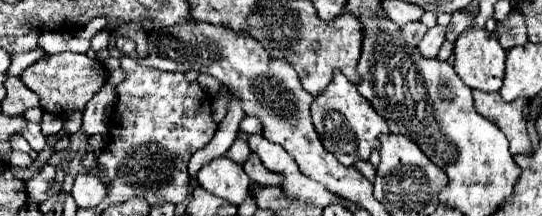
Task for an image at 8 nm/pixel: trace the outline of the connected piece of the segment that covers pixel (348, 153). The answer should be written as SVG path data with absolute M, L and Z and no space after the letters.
M336 71L330 87L314 97L310 111L324 149L336 155L336 159L344 165L354 165L358 159L368 159L372 149L378 149L378 135L388 133L386 121L372 109L372 105L358 93L356 85L350 83L342 71Z

